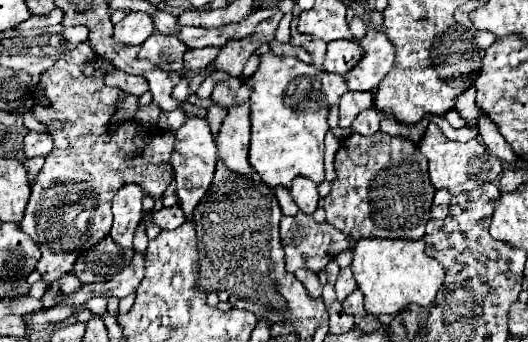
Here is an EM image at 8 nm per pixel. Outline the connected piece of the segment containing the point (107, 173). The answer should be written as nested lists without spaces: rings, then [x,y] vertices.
[[[81,42],[75,50],[63,54],[51,68],[47,68],[41,74],[41,90],[45,96],[45,104],[35,104],[33,116],[47,126],[47,132],[53,138],[53,150],[45,158],[45,166],[37,174],[33,182],[33,192],[29,198],[29,204],[25,208],[25,216],[19,222],[19,228],[31,236],[31,240],[41,250],[41,260],[37,264],[37,272],[43,276],[47,284],[47,294],[43,296],[43,308],[53,308],[57,304],[57,298],[61,296],[61,276],[71,274],[75,262],[61,262],[59,256],[67,252],[81,252],[87,248],[93,248],[99,244],[111,230],[111,200],[117,194],[117,190],[125,184],[139,184],[145,194],[149,194],[153,200],[163,198],[163,192],[173,180],[173,168],[171,168],[171,152],[175,134],[169,130],[161,130],[155,126],[139,126],[133,120],[117,124],[113,130],[113,116],[117,112],[117,100],[119,100],[119,88],[111,88],[103,84],[103,74],[95,70],[93,76],[83,74],[83,66],[87,62],[93,62],[95,54],[89,48],[87,42]]]

